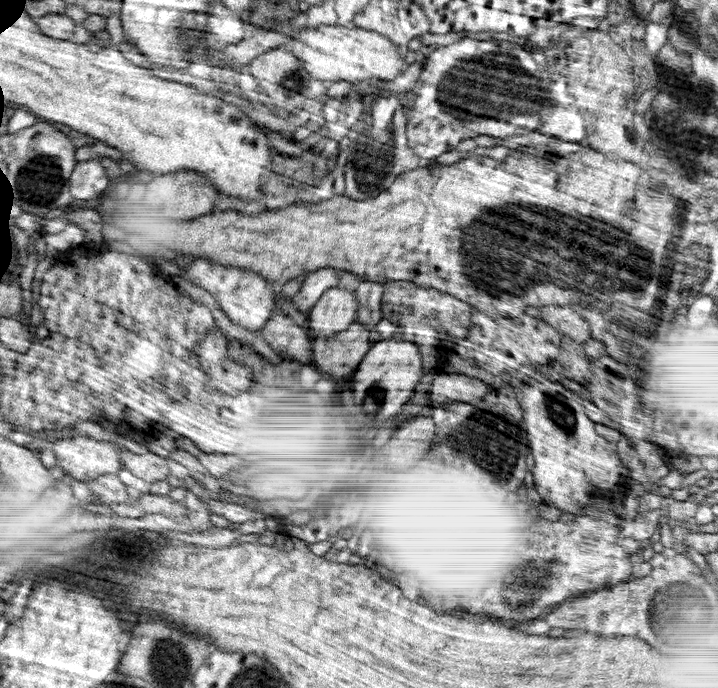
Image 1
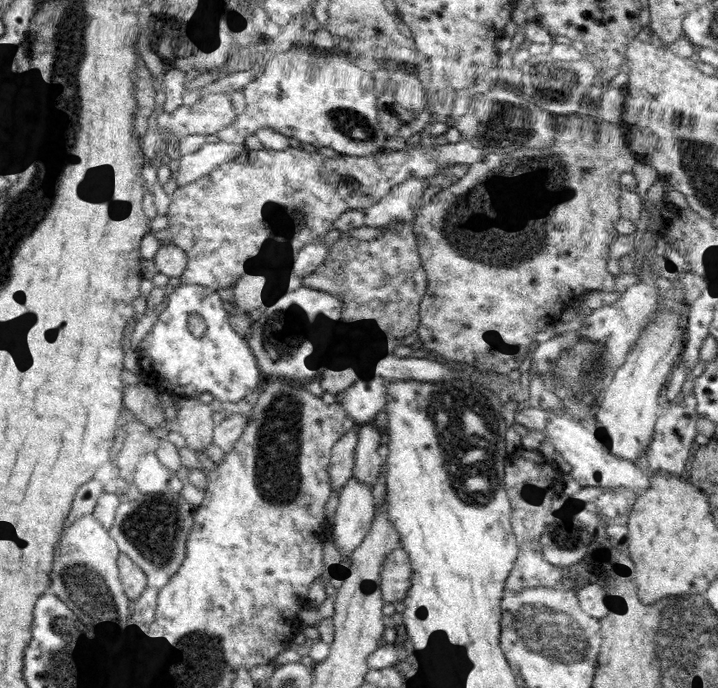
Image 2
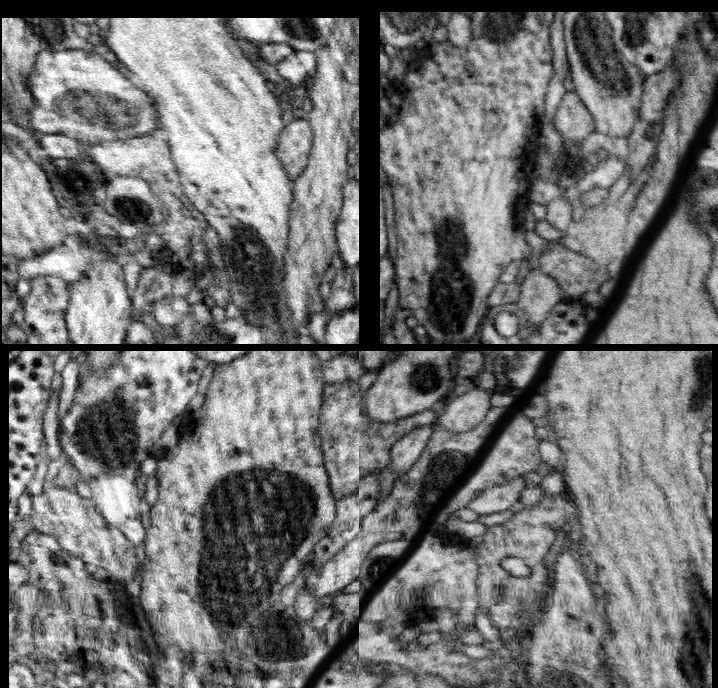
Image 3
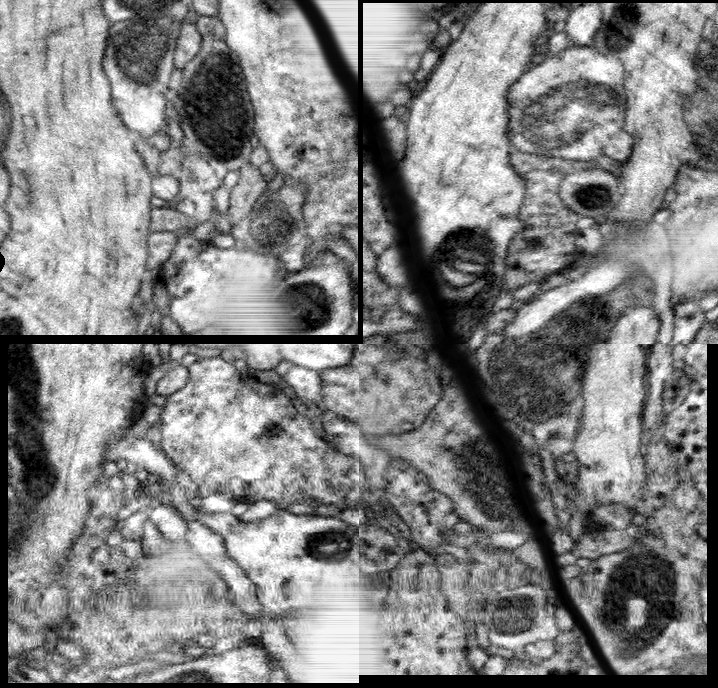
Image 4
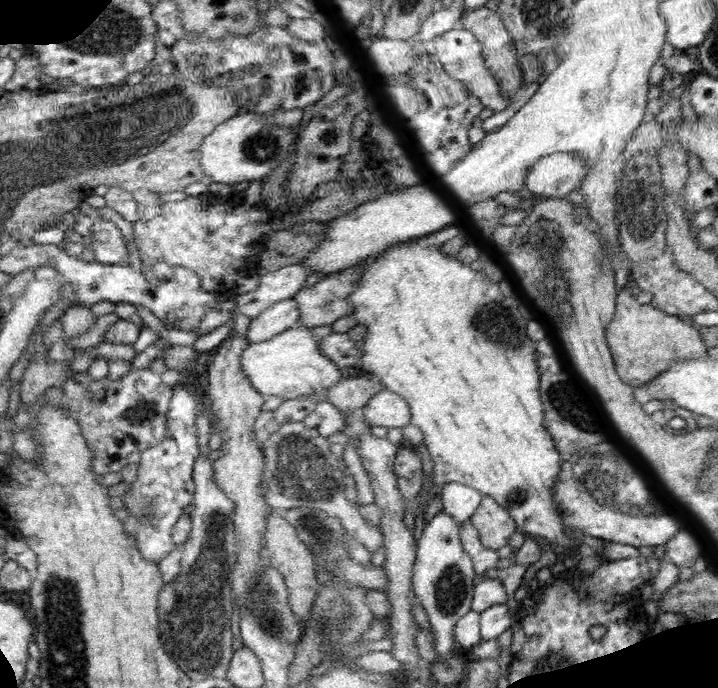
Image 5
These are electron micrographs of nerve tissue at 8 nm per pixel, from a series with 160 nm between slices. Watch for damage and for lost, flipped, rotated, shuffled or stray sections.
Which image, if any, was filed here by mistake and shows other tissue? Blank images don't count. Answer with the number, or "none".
none

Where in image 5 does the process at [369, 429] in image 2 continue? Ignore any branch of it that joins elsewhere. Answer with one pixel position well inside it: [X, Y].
[460, 501]

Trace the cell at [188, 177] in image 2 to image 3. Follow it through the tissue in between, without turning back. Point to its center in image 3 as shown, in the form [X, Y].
[498, 499]

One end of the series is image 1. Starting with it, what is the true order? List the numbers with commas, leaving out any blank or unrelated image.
1, 3, 2, 4, 5

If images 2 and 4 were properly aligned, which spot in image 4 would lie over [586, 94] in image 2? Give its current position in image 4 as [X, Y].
[554, 610]

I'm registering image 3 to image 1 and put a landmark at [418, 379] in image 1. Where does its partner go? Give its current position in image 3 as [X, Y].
[395, 433]

